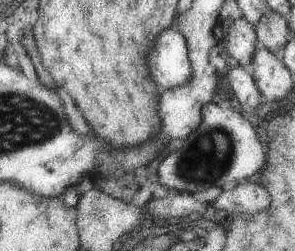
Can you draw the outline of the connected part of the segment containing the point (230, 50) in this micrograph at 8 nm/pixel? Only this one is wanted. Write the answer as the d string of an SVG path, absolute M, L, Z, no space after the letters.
M244 18L233 20L224 31L226 54L231 61L237 62L241 67L248 69L252 55L258 47L254 27Z

